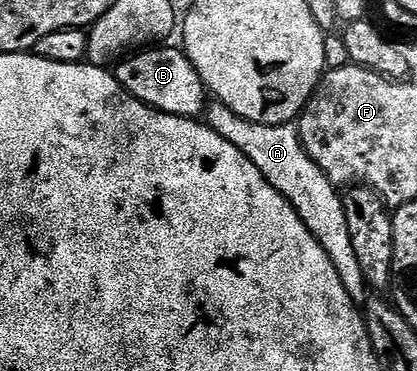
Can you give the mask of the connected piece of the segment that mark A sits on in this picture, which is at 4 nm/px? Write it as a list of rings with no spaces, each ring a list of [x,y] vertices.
[[[214,102],[211,103],[204,113],[205,123],[212,130],[218,132],[223,139],[229,140],[230,144],[266,176],[268,183],[275,188],[282,197],[298,212],[302,224],[310,228],[314,240],[326,248],[326,256],[330,256],[330,264],[338,268],[338,276],[342,276],[342,284],[346,284],[346,292],[358,304],[365,301],[370,287],[364,280],[362,264],[358,264],[358,255],[354,252],[354,243],[350,236],[350,224],[346,224],[346,208],[341,191],[310,160],[306,148],[301,143],[300,129],[297,123],[286,125],[264,125],[256,121],[248,121],[244,117],[238,116],[232,109],[225,105]]]

